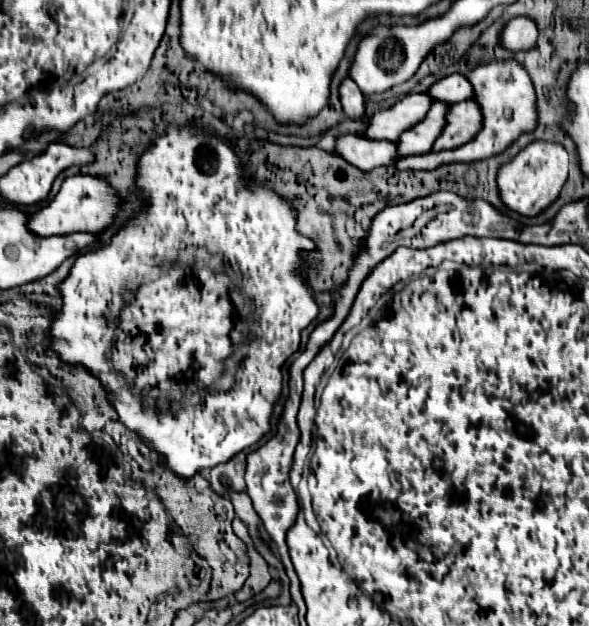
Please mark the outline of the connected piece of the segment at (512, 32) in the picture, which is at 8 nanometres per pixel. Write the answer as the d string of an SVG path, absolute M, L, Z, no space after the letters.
M512 18L506 22L506 26L500 32L500 46L518 52L518 50L530 50L536 46L538 40L538 28L530 18Z

